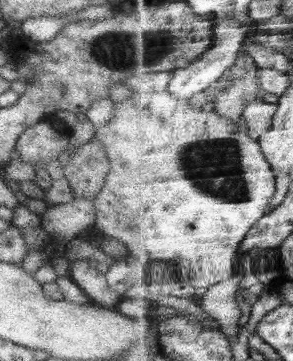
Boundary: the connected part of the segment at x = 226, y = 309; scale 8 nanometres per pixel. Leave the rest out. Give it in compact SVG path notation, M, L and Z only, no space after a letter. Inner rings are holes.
M240 273L234 274L229 279L209 287L201 297L201 308L204 309L205 314L214 318L221 325L221 331L227 336L228 341L232 345L238 342L241 329L240 316L242 316L242 310L240 310L240 306L238 306L238 302L236 302L236 292L238 292L238 289L234 287L234 285L242 282L242 278L244 278L244 276Z

